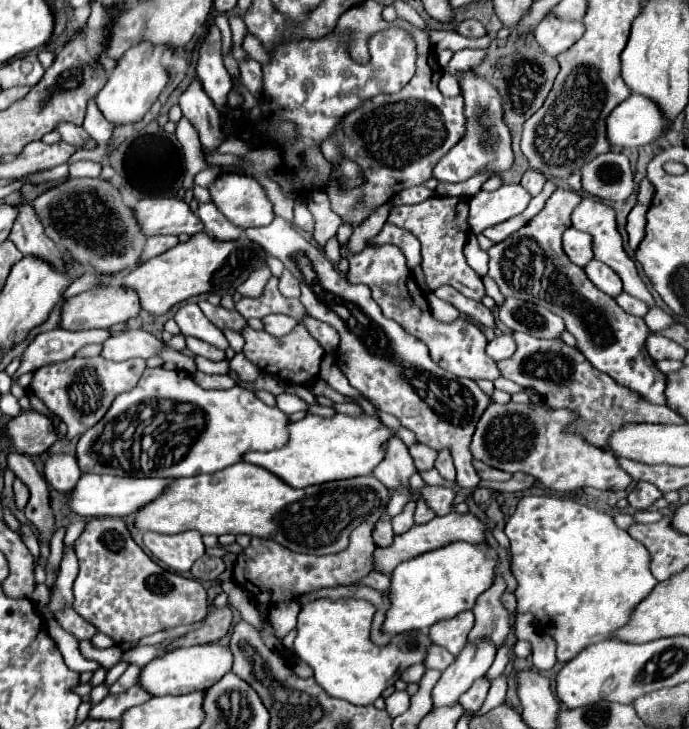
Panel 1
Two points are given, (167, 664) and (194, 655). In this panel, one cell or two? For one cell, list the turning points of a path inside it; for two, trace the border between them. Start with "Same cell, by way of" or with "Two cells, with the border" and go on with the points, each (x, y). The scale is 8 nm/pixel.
Same cell, by way of (180, 660)

